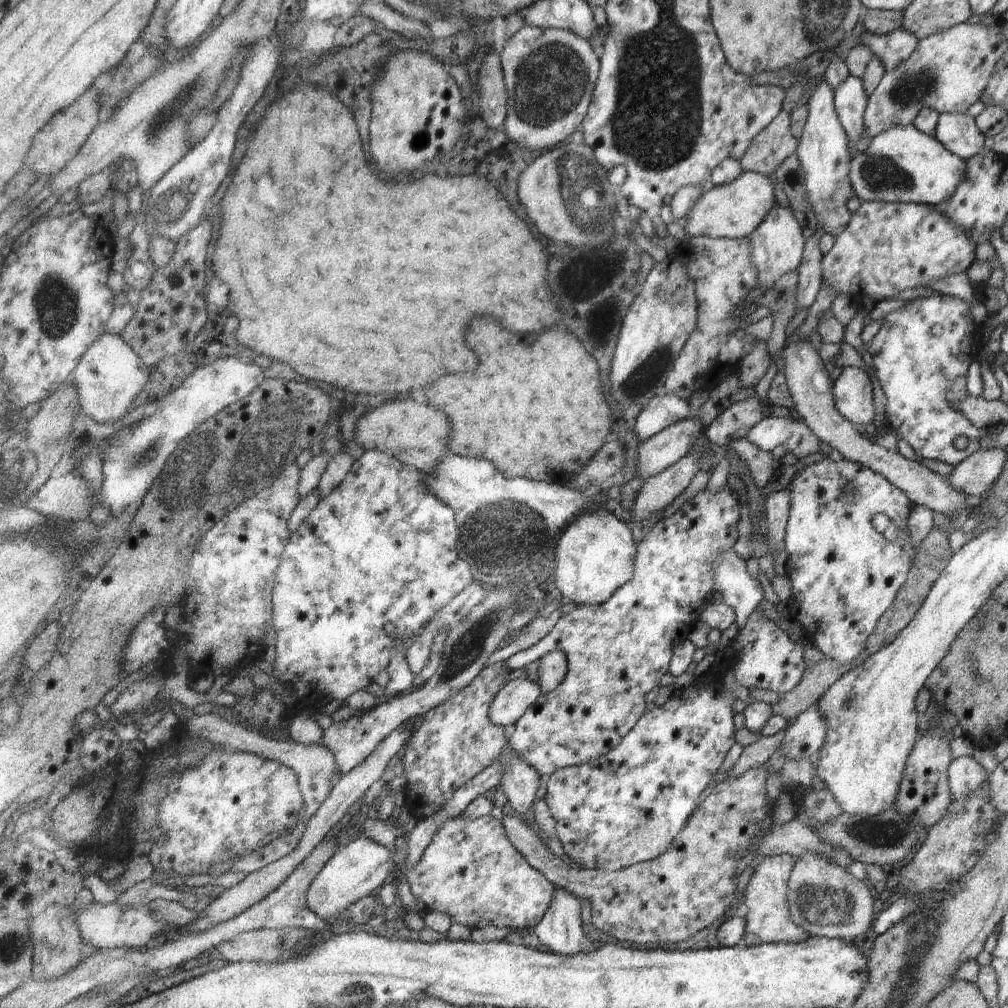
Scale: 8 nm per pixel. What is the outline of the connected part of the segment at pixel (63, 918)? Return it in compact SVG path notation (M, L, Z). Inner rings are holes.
M60 904L48 906L29 924L34 942L33 979L52 981L73 972L85 959L83 945L85 940L78 927L78 916L70 907Z

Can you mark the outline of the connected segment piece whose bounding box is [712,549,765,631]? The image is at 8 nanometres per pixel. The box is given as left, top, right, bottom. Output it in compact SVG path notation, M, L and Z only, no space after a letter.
M731 549L719 555L712 566L717 599L735 609L739 631L747 624L748 616L765 600L763 586L747 574L749 567L745 561Z

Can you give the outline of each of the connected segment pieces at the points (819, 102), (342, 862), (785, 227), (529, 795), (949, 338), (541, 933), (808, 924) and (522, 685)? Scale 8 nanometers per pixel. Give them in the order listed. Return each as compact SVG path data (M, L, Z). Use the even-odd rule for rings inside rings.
M823 78L815 83L807 99L806 119L794 153L804 172L804 189L817 225L833 237L840 234L850 219L845 204L852 195L848 162L853 156L848 151L846 140L846 134L836 115L833 88Z
M359 836L347 845L340 845L335 856L309 887L308 907L323 920L331 922L343 915L352 904L371 897L375 890L389 882L395 872L394 866L394 851L368 837Z
M778 203L773 205L772 211L763 219L763 222L752 232L752 257L756 262L756 269L760 280L758 284L771 287L782 274L791 272L800 264L804 254L803 236L799 230L799 222L796 220L789 207L783 207Z
M508 750L500 762L506 764L501 788L509 798L512 808L529 819L537 800L542 774Z
M932 293L907 301L885 314L879 323L880 328L865 350L871 356L872 368L885 394L886 427L897 439L903 438L917 457L954 467L980 448L982 432L951 408L951 404L967 396L965 372L973 360L973 352L980 350L975 335L982 320L970 314L968 302ZM957 436L967 438L965 449L953 447Z
M557 887L544 919L533 929L533 932L539 938L541 948L544 950L564 955L574 955L578 952L583 952L581 950L581 947L583 947L581 940L583 940L583 936L589 933L589 930L581 922L581 899L568 889Z
M803 851L794 859L787 882L788 911L798 927L812 937L829 937L852 941L863 934L873 918L873 902L869 884L858 880L844 868L830 863L823 855Z
M522 677L511 679L495 697L488 717L494 725L511 730L529 708L542 701L542 697L538 682Z

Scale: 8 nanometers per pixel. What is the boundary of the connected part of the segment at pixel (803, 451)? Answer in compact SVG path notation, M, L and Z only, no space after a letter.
M765 417L746 438L759 449L769 452L777 446L785 447L797 460L818 452L820 443L804 421L784 417Z

